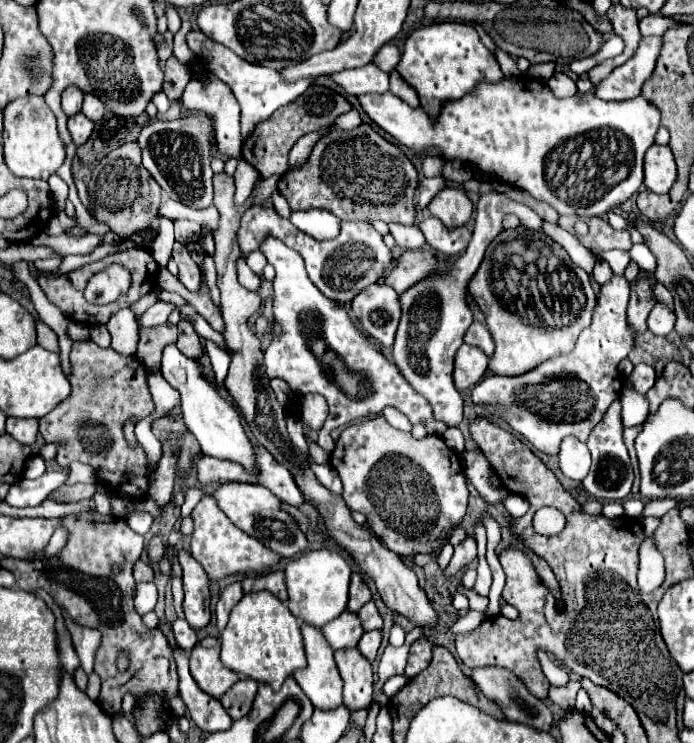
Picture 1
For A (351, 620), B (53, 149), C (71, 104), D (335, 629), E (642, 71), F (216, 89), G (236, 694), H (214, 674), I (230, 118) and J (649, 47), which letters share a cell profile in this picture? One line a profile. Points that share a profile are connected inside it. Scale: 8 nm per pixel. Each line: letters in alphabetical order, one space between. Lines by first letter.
A D
B
C
E J
F I
G
H

